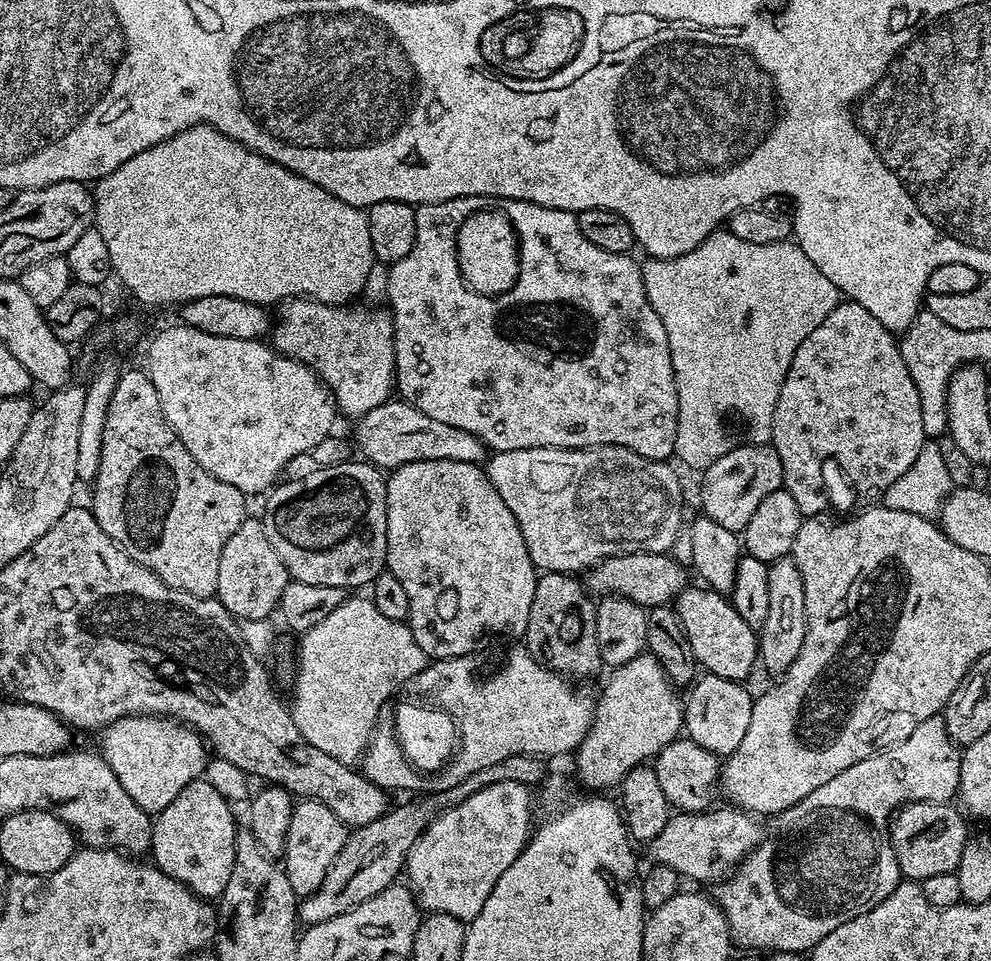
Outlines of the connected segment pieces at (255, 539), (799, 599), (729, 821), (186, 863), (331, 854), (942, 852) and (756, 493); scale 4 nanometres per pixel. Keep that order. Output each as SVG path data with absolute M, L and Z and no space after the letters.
M246 518L242 526L230 534L226 546L222 546L215 599L236 620L267 620L277 611L282 590L286 590L289 579L282 558L278 558L274 546L270 546L270 538L266 538L263 523L259 519Z
M791 555L783 556L781 560L773 560L768 564L768 577L766 578L768 597L770 598L770 611L766 614L766 622L758 630L758 660L772 678L783 676L790 666L794 666L794 658L802 650L802 642L806 642L806 590L802 590L802 570L798 570Z
M735 806L723 807L706 812L677 811L666 822L662 834L647 845L651 859L662 866L670 866L681 878L689 876L692 880L719 882L731 876L760 844L761 821L753 813Z
M205 778L190 782L166 810L155 813L152 822L151 863L161 868L170 878L182 882L195 896L218 898L226 890L226 882L230 882L230 873L234 870L234 842L238 825L232 817L233 805L230 800L214 790L214 786Z
M301 799L293 807L290 826L284 839L282 867L290 886L296 891L297 897L303 898L314 894L322 886L322 878L326 878L326 870L330 870L330 862L338 858L338 850L346 842L349 829L322 802Z
M914 802L906 804L892 817L892 849L898 858L901 877L912 882L934 878L934 874L955 872L958 862L962 862L962 850L970 835L969 821L959 807L951 803Z
M737 443L714 466L704 469L700 480L700 504L703 515L709 516L718 526L737 534L743 533L746 522L754 510L774 490L784 487L782 458L772 449L771 443Z

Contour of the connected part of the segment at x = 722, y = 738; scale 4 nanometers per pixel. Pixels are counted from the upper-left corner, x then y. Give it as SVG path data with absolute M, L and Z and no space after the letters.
M701 675L691 685L692 693L684 700L683 731L687 739L698 742L702 750L710 750L721 758L727 758L734 750L738 750L746 730L750 727L750 714L754 703L753 693L748 693L744 687L739 680Z

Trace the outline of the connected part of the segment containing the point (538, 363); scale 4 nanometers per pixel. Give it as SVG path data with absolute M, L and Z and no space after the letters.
M463 196L437 204L421 204L416 208L414 250L410 250L410 254L406 254L402 262L391 265L388 270L386 304L390 309L396 343L395 391L399 399L413 404L415 408L422 410L422 414L430 414L430 418L437 422L446 422L446 426L458 426L458 430L474 434L492 452L531 448L593 448L613 444L634 450L642 454L642 458L667 461L676 450L678 390L674 382L674 362L670 358L670 342L666 342L666 326L662 326L662 318L654 314L654 306L650 306L641 265L636 265L631 260L631 255L594 246L594 242L590 242L590 238L586 238L578 230L575 212L538 206L525 200L504 198L504 202L510 202L506 204L506 208L514 218L520 236L524 238L524 260L520 260L520 264L524 264L524 272L520 272L520 280L516 280L516 288L512 288L512 292L504 292L504 296L488 296L488 300L484 300L484 296L476 296L476 292L472 292L472 288L468 288L468 284L460 280L460 272L456 270L452 256L456 220L462 220L464 214L474 208L474 204L478 204L478 196Z

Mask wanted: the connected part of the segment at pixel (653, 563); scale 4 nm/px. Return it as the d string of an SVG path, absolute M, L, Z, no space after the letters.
M626 552L614 556L605 556L600 563L593 564L591 568L587 569L586 577L588 576L588 580L586 579L586 587L589 593L600 598L627 596L629 600L633 600L634 603L639 604L645 610L663 608L671 605L683 588L689 587L688 572L689 569L685 565L673 560L671 555L663 552Z

